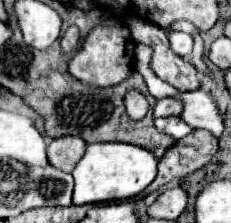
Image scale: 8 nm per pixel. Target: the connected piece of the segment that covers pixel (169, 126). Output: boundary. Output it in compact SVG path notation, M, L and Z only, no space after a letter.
M178 116L156 118L156 128L162 130L162 132L166 132L166 134L170 134L170 136L174 136L176 140L180 140L186 134L194 132L194 128L192 126L186 126L186 122L182 122L182 118L178 118Z

